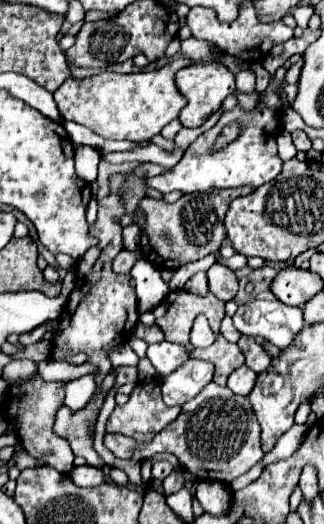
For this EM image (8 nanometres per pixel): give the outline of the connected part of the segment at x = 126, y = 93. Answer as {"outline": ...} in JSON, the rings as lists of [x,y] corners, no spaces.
{"outline":[[[177,58],[153,72],[139,72],[139,74],[101,72],[97,76],[83,80],[67,78],[53,96],[63,120],[73,120],[77,124],[83,124],[107,140],[147,142],[153,136],[161,134],[161,130],[171,120],[179,118],[179,112],[185,108],[187,100],[176,87],[175,74],[177,70],[190,64],[191,60],[187,58]]]}

